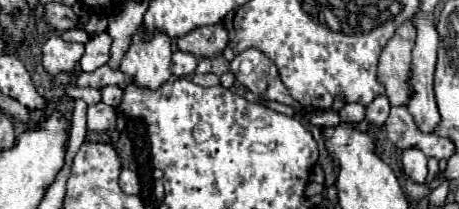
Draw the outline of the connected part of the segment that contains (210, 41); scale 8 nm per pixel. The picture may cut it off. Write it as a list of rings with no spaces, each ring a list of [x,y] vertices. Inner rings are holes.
[[[223,24],[201,26],[177,38],[175,42],[183,52],[191,52],[197,58],[205,58],[205,56],[211,58],[221,54],[223,48],[227,46],[227,30],[223,28]]]

